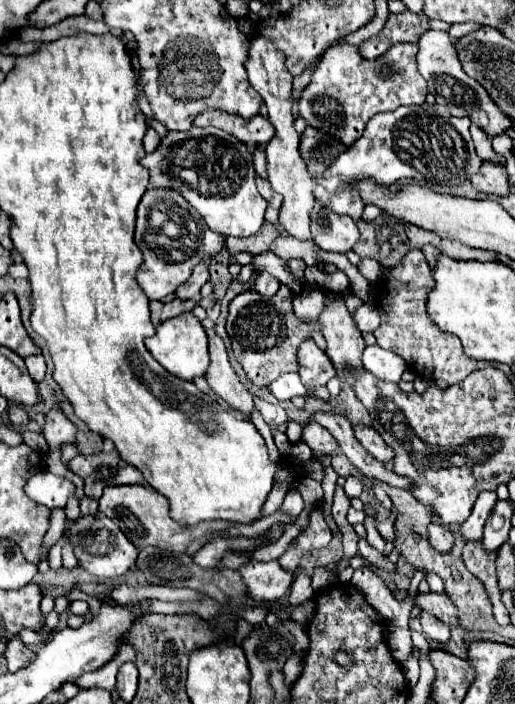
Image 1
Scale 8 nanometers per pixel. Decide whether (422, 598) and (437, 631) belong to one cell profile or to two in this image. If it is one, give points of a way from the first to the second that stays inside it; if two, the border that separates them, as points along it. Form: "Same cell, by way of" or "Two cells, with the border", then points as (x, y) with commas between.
Two cells, with the border (421, 612), (432, 613), (433, 615), (435, 615), (435, 617), (437, 617), (437, 619), (440, 619), (443, 623), (446, 623), (450, 628)

